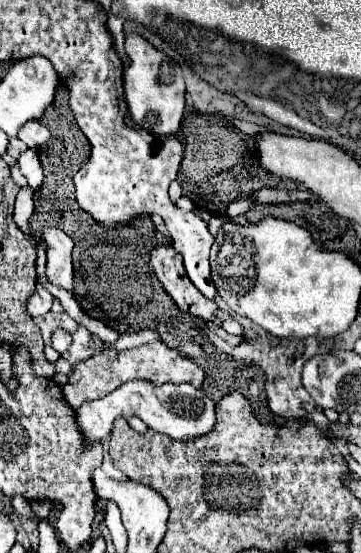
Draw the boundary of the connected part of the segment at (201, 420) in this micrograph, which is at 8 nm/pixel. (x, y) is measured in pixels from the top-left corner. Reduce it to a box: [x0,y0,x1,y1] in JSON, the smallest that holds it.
[76,380,214,442]

